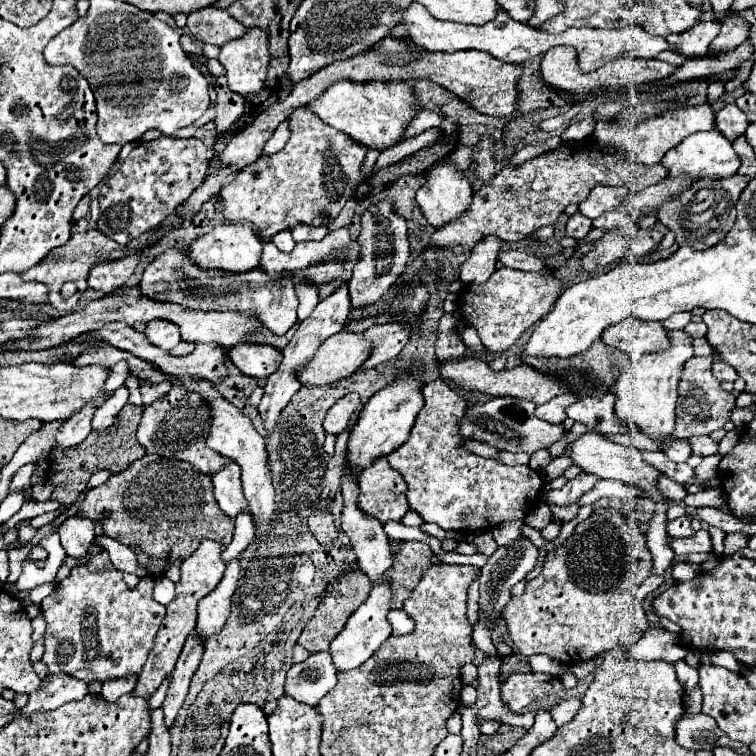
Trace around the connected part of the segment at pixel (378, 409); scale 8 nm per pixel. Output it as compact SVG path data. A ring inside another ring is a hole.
M401 372L393 384L385 386L379 390L375 396L369 398L365 408L359 414L357 424L353 426L349 434L349 444L347 444L347 464L353 468L353 472L363 472L373 464L375 458L387 456L389 452L397 450L401 444L411 434L411 428L415 424L417 412L423 408L423 398L421 398L421 382L417 380L415 374L411 372Z

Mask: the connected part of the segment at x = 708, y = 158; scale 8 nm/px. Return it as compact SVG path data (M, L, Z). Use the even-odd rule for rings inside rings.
M709 130L709 132L697 132L687 136L679 146L669 150L661 162L667 170L669 176L681 176L681 174L691 174L691 176L717 176L717 178L729 178L737 174L737 168L741 166L739 156L735 154L731 142L719 132L719 130Z

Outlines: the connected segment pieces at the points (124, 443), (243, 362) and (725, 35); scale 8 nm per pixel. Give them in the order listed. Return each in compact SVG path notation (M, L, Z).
M125 404L125 408L117 416L117 430L115 432L111 432L111 434L91 432L77 448L69 448L65 452L59 452L57 448L53 450L53 462L47 470L47 480L51 484L55 484L53 500L57 500L59 504L73 504L79 498L79 494L83 492L83 488L87 486L93 472L109 470L111 474L117 474L117 472L123 472L137 458L145 456L145 448L141 448L141 444L137 444L137 440L135 440L141 412L143 412L143 406Z
M239 344L229 350L229 360L247 376L265 380L279 368L283 352L269 344Z
M737 16L733 18L723 18L723 24L721 24L721 32L717 34L717 38L711 42L711 48L707 52L707 56L711 58L717 58L733 48L737 48L739 44L745 42L749 34L749 24Z

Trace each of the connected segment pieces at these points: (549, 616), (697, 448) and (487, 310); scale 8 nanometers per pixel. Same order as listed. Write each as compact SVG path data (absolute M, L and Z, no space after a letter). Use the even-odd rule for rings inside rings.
M613 508L595 510L587 520L577 524L573 536L563 546L545 556L541 574L529 580L525 592L521 596L513 596L503 610L503 618L515 648L525 656L547 654L555 660L561 660L561 664L573 666L615 646L637 644L641 634L635 626L633 596L639 584L651 574L651 566L653 556L647 548L647 538L637 524L629 522Z
M693 436L689 442L693 444L693 454L697 454L697 456L719 454L719 444L713 442L711 436Z
M495 270L491 278L481 286L465 286L457 298L457 308L461 318L473 324L479 332L483 346L493 352L505 352L517 338L535 322L543 320L559 294L563 292L563 282L555 280L551 274L541 272L521 272L521 270Z

